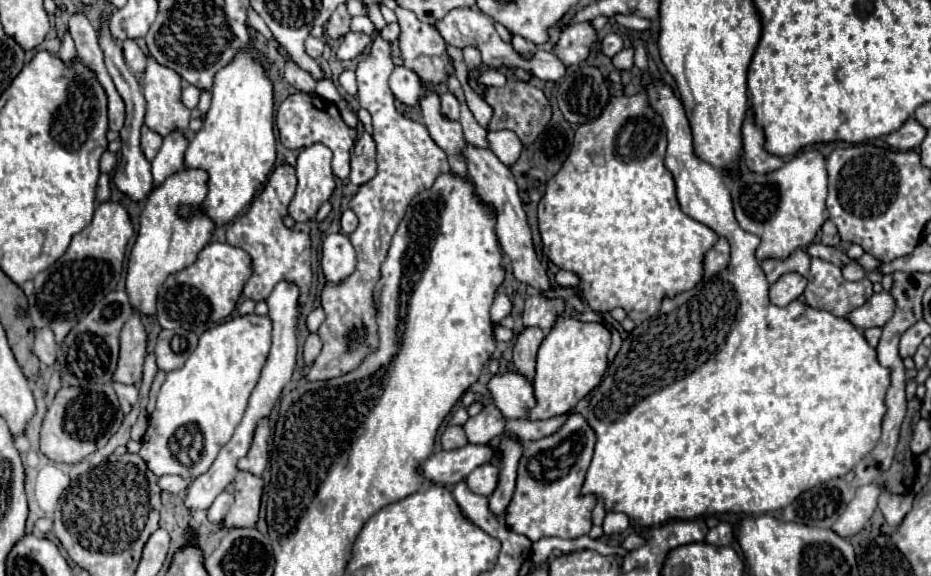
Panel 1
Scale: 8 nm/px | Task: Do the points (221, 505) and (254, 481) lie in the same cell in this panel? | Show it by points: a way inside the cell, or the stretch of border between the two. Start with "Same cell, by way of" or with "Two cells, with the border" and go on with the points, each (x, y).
Two cells, with the border (220, 524), (235, 502), (235, 497), (233, 497), (230, 489)

